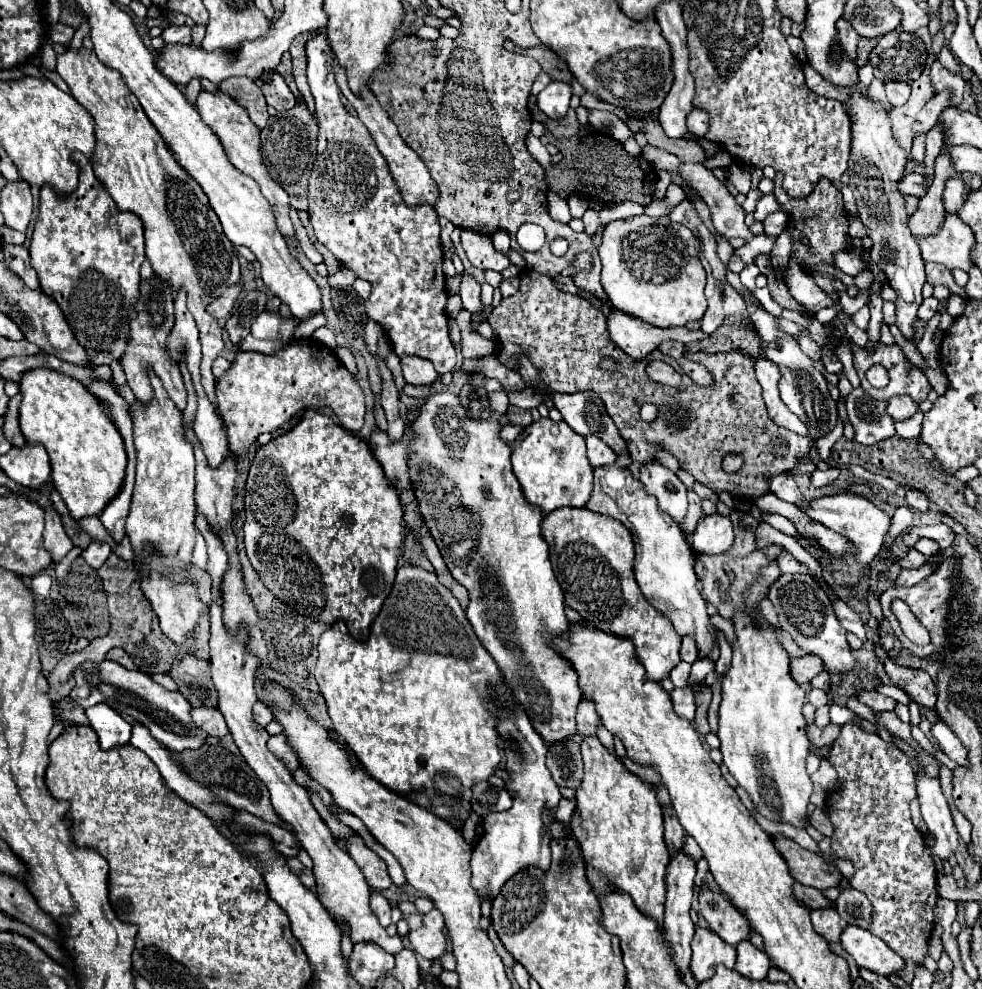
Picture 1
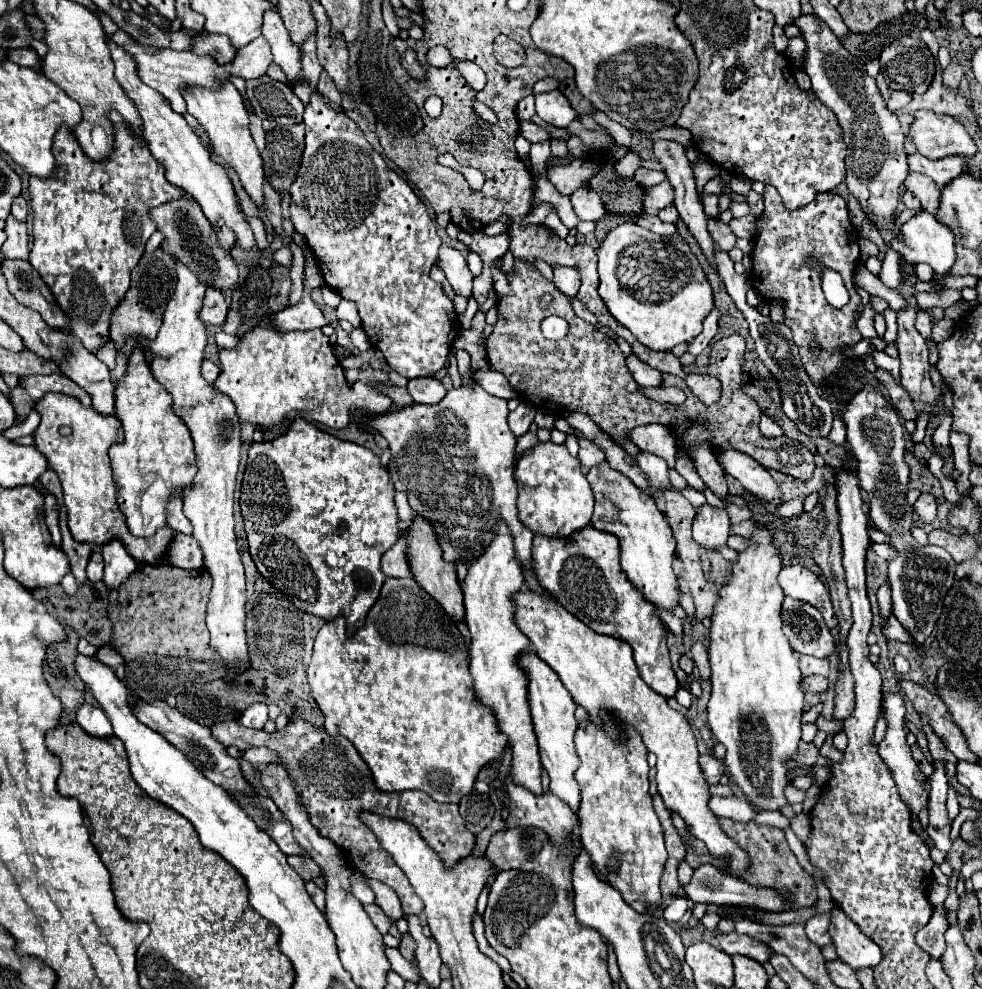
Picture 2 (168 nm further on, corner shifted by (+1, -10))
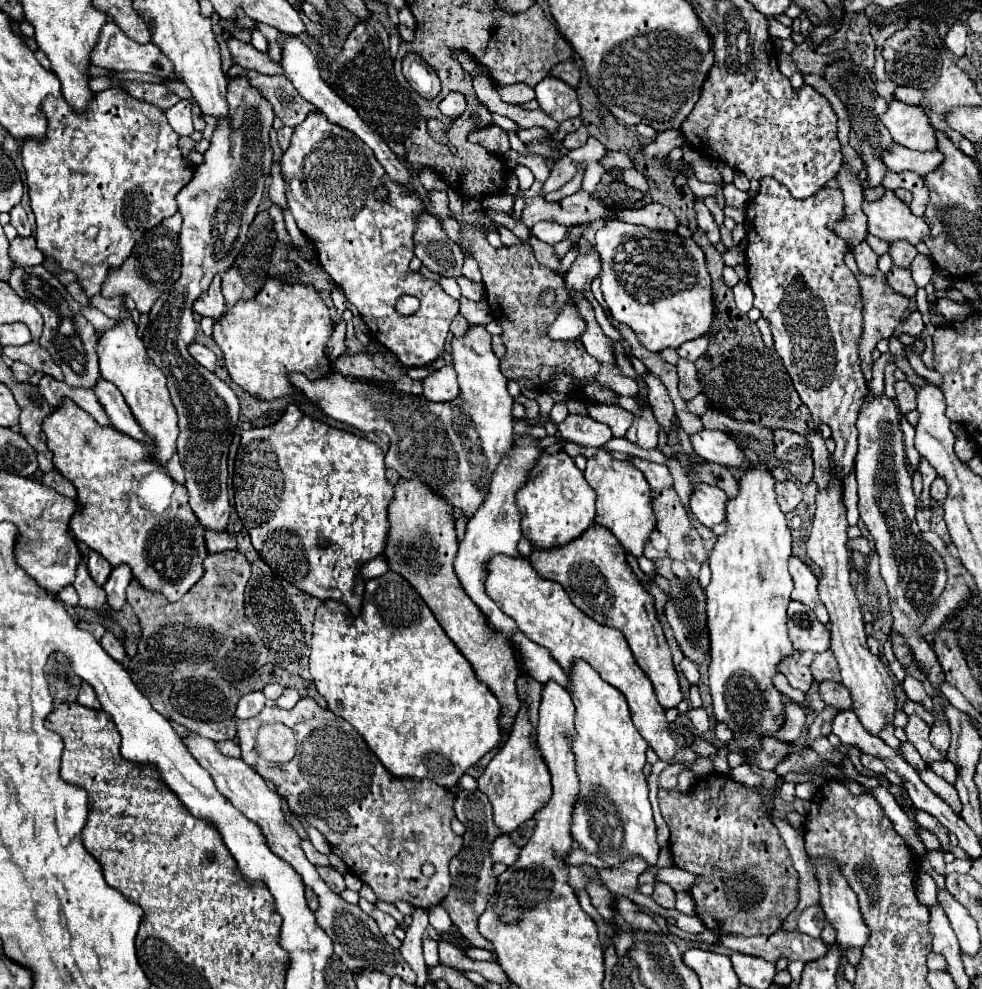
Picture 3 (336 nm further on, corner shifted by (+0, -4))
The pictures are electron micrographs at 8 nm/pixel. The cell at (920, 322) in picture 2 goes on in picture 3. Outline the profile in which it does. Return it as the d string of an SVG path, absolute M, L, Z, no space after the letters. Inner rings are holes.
M916 310L916 312L912 312L912 314L904 320L902 332L910 334L910 336L918 336L922 330L924 330L924 320L922 320L922 314Z

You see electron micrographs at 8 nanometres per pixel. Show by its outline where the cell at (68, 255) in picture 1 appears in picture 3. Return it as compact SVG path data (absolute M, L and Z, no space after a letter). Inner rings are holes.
M120 88L98 92L86 114L74 114L62 98L46 98L44 106L50 122L46 142L42 146L24 142L22 148L30 206L36 216L36 246L44 258L54 260L62 270L74 272L84 294L92 298L100 294L108 274L124 264L136 240L178 210L176 194L192 180L192 174L182 170L182 158L178 158L180 136L170 128L164 112L148 102L134 100ZM154 114L162 114L162 126L150 122Z

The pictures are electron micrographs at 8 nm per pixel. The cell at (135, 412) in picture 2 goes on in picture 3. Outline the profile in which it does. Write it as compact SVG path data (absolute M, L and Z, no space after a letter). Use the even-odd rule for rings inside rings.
M124 314L124 320L118 324L118 328L106 330L98 338L98 358L100 358L100 374L102 378L114 382L118 390L122 392L126 404L130 406L136 422L140 428L152 438L152 454L150 458L166 466L166 462L176 454L176 438L178 438L178 414L170 400L168 388L166 388L166 376L160 368L150 362L144 342L136 336L136 324Z

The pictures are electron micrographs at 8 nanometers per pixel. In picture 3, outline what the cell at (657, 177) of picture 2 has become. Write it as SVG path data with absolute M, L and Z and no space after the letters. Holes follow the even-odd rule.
M632 168L632 170L624 170L622 172L622 176L620 176L620 180L624 182L624 184L628 184L628 186L632 186L632 188L636 188L636 190L642 190L642 192L648 192L648 184L646 184L646 178L636 170L636 168Z

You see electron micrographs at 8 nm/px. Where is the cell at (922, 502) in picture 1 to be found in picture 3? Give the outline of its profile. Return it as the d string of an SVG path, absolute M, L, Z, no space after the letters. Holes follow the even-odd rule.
M938 476L938 478L932 482L932 488L930 488L930 496L932 496L932 500L942 502L942 500L946 498L946 492L948 492L946 482L944 482L944 480Z

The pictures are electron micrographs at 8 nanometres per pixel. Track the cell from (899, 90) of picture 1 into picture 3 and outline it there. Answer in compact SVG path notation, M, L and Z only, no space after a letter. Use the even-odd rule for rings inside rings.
M898 86L896 92L894 92L894 98L896 98L896 100L902 100L902 102L908 102L908 104L918 104L918 102L922 100L922 92L916 90L916 88Z

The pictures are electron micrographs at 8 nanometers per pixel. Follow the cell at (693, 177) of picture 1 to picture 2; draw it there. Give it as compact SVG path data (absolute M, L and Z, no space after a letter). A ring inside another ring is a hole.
M665 180L653 188L647 188L645 190L645 198L643 198L643 206L645 206L645 212L647 214L657 214L659 210L663 210L665 206L671 206L673 204L673 188L671 184Z

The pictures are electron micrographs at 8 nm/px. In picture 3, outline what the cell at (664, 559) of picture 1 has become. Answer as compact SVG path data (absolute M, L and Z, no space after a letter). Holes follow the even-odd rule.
M598 450L594 456L588 456L588 466L584 470L588 484L596 490L596 524L606 526L618 538L626 554L634 558L644 556L644 546L650 542L652 532L656 530L656 516L652 508L652 490L644 474L630 466L630 462L614 460L608 452Z

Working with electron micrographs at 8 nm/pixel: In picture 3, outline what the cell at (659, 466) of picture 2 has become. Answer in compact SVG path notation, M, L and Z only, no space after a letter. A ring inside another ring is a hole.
M638 398L638 404L642 406L642 416L634 418L634 424L630 426L630 430L626 432L626 438L630 442L634 442L640 448L656 448L658 444L658 424L656 418L652 416L652 410L642 402L642 398Z

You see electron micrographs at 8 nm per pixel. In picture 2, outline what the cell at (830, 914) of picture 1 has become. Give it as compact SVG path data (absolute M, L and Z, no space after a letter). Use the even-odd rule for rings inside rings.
M825 912L825 914L815 914L813 918L809 918L805 932L813 944L825 946L825 944L831 944L831 936L827 928L829 928L829 914Z

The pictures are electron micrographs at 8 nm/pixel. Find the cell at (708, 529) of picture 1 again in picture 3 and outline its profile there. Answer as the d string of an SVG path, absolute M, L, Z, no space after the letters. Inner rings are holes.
M700 484L690 498L690 510L704 526L712 528L726 520L726 502L728 498L720 488Z

